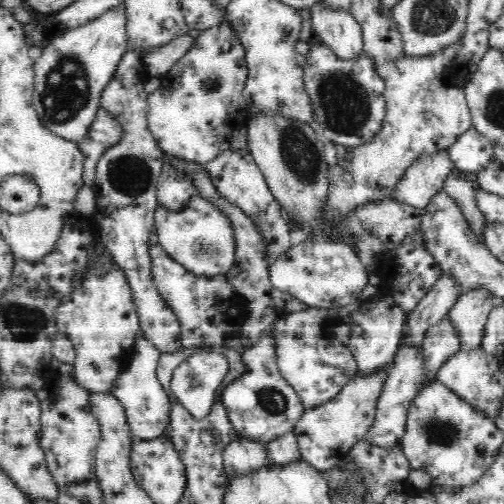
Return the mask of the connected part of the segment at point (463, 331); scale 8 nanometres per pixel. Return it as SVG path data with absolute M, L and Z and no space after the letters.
M475 288L461 293L447 316L461 335L462 349L469 350L481 346L488 315L495 305L495 297L486 289Z

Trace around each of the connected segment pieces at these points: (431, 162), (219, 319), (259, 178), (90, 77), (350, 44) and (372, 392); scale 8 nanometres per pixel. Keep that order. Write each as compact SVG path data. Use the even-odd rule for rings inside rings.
M447 150L422 156L406 169L390 198L424 209L430 199L442 191L444 180L454 168Z
M152 232L149 240L151 279L162 300L177 316L183 348L226 347L243 351L247 347L244 344L244 326L249 320L249 311L237 288L230 284L226 275L211 278L190 273L167 255L158 239L158 235Z
M226 149L209 163L204 164L204 168L211 178L211 184L214 185L215 191L228 203L241 208L264 233L266 240L269 241L269 257L273 258L273 261L280 258L288 250L288 247L292 246L290 243L291 226L283 216L281 204L274 199L266 177L262 174L249 149Z
M119 5L118 8L108 9L100 14L94 21L68 29L62 36L48 37L49 45L42 51L42 56L37 58L33 64L35 77L31 103L41 124L49 128L54 134L75 143L87 135L87 129L90 128L101 110L101 92L113 79L118 64L125 57L125 53L130 50L126 21L125 6Z
M316 1L308 10L315 36L343 60L363 53L363 35L352 13L336 9L326 1Z
M385 367L384 370L378 370L369 378L367 375L359 378L357 373L340 394L334 396L334 399L330 399L320 407L304 411L293 429L298 437L301 461L308 462L318 471L331 471L337 467L342 456L346 455L350 448L363 440L374 422L379 392L386 382L385 376L388 369L389 367Z

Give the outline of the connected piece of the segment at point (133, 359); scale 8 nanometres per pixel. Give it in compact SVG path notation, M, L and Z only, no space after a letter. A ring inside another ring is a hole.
M139 328L136 332L136 338L134 338L134 346L126 352L126 358L120 360L120 368L118 378L114 380L111 385L111 393L122 403L129 424L131 435L138 437L139 439L152 440L159 436L168 436L169 420L171 413L171 400L169 396L164 392L163 386L157 377L157 362L161 352L154 346L154 343L145 338L145 333Z

